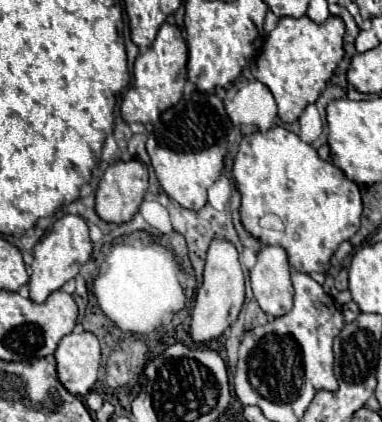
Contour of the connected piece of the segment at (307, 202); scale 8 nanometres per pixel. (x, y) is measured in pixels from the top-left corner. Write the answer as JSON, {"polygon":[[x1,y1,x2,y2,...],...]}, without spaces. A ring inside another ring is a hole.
{"polygon":[[275,125,269,131,255,131,249,137,243,137,239,153,233,163,233,177,241,193,241,223,243,227,261,239,265,245,281,245,289,255,289,263,295,269,305,273,327,273,329,259,343,241,349,241,361,221,361,195,359,187,347,179,333,163,323,161,317,151,299,139,299,135],[275,215,281,225,267,227,261,223,263,217]]}

